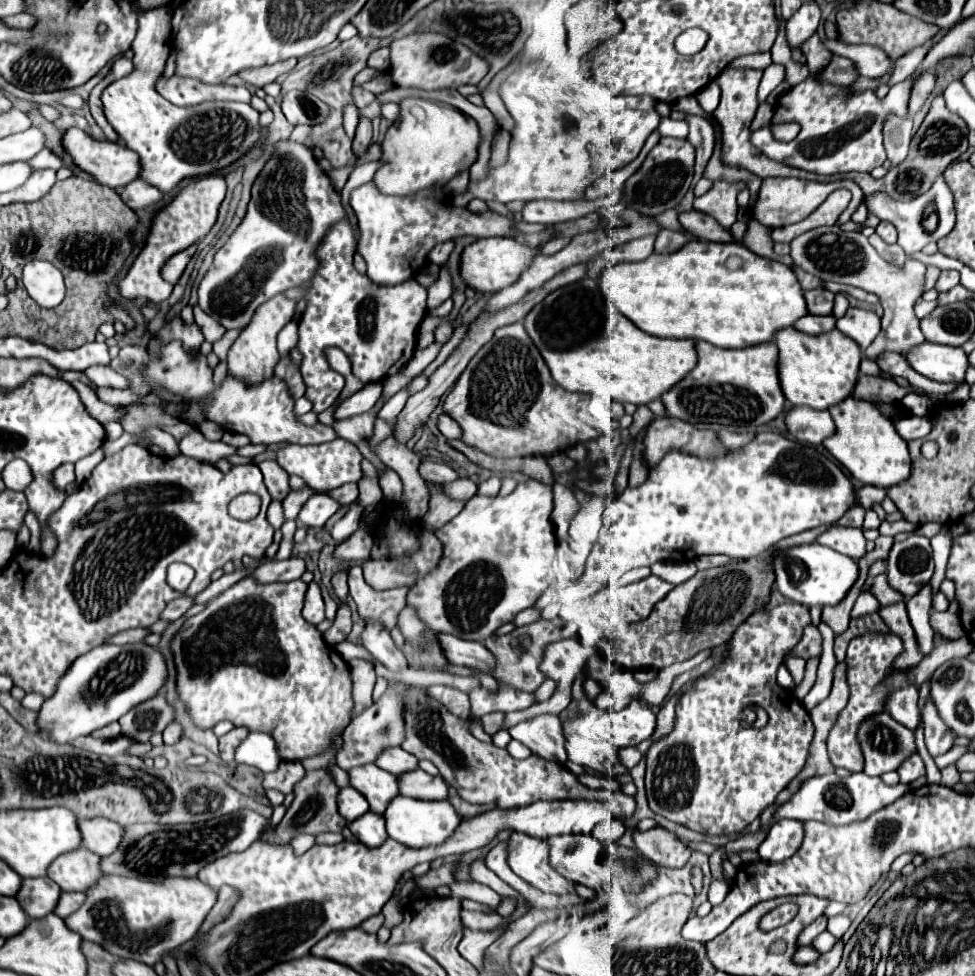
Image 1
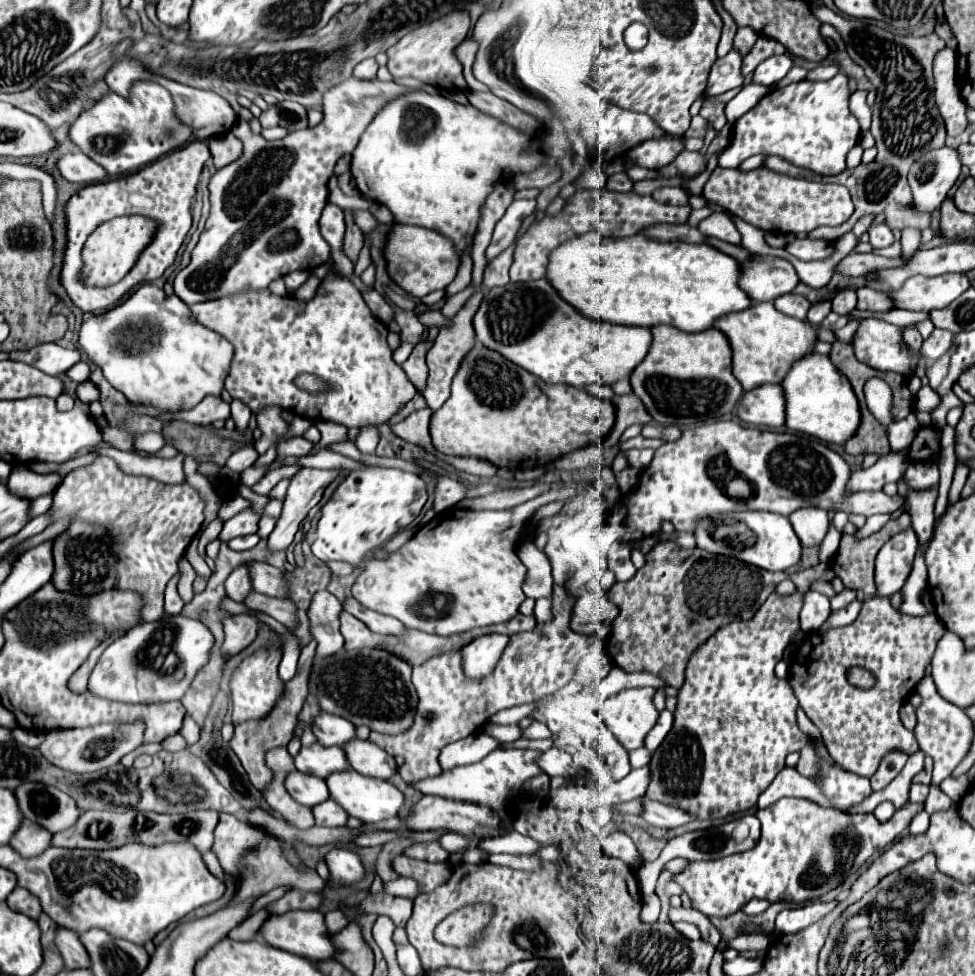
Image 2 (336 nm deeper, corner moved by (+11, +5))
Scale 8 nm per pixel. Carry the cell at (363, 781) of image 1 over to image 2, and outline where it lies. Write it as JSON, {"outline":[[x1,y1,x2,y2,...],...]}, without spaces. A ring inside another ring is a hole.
{"outline":[[319,743,311,747,301,747,299,755,295,757,295,767,301,773,315,775,321,779,327,779,331,773,341,773,351,769,347,755,341,747,323,747]]}

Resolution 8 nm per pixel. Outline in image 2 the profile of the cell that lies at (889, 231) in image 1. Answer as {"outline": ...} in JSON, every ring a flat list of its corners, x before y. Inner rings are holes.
{"outline":[[881,223,881,225,875,225,875,227,871,227,869,229,869,243,873,245,873,247,889,247,893,241,895,241,895,237,893,237,893,231,885,225,885,223]]}

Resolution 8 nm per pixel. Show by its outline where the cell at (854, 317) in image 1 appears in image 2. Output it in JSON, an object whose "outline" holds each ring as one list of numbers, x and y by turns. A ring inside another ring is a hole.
{"outline":[[839,291,835,297,833,297,833,311,843,315,843,317,851,317,851,313,857,309,857,295,855,291]]}

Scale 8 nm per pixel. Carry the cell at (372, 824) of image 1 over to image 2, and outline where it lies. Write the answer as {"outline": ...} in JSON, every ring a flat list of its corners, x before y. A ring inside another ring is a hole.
{"outline":[[333,799,315,805,313,815,315,815,315,825,319,827,345,827,349,821,349,813,345,813,345,809,341,809,341,805,337,805,337,801]]}

